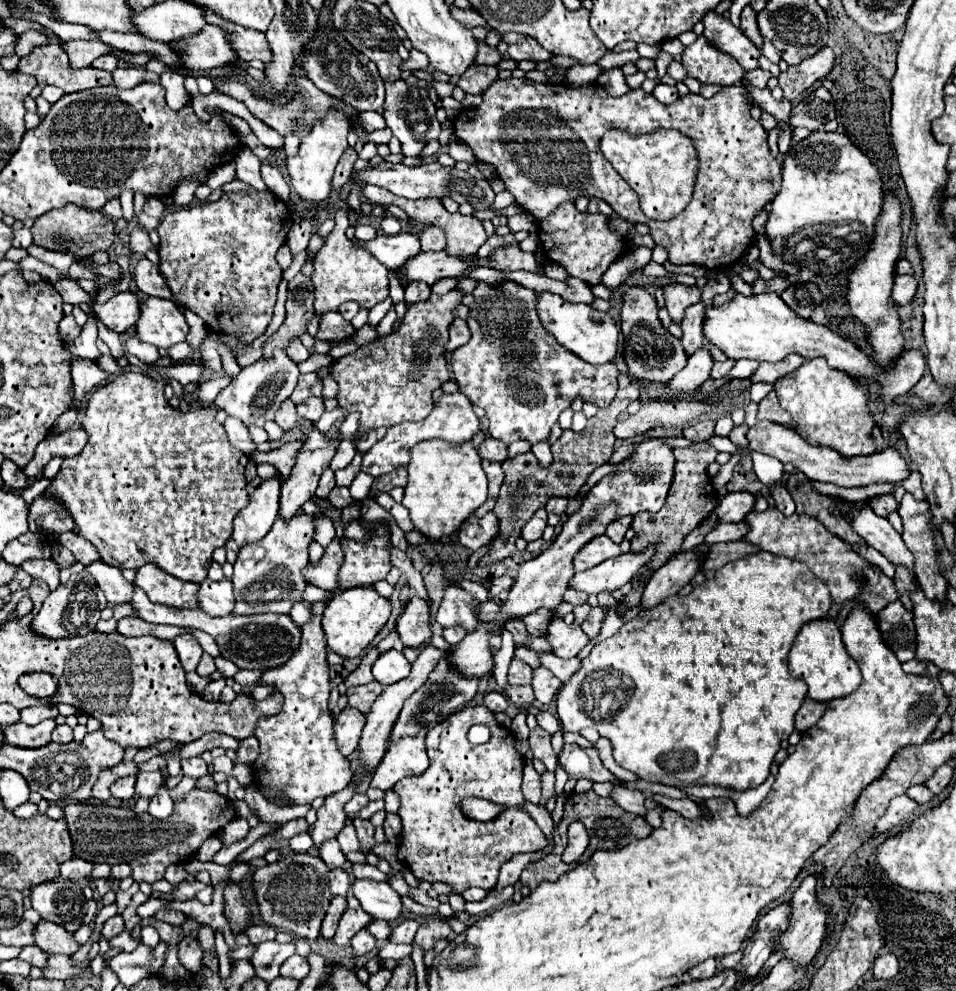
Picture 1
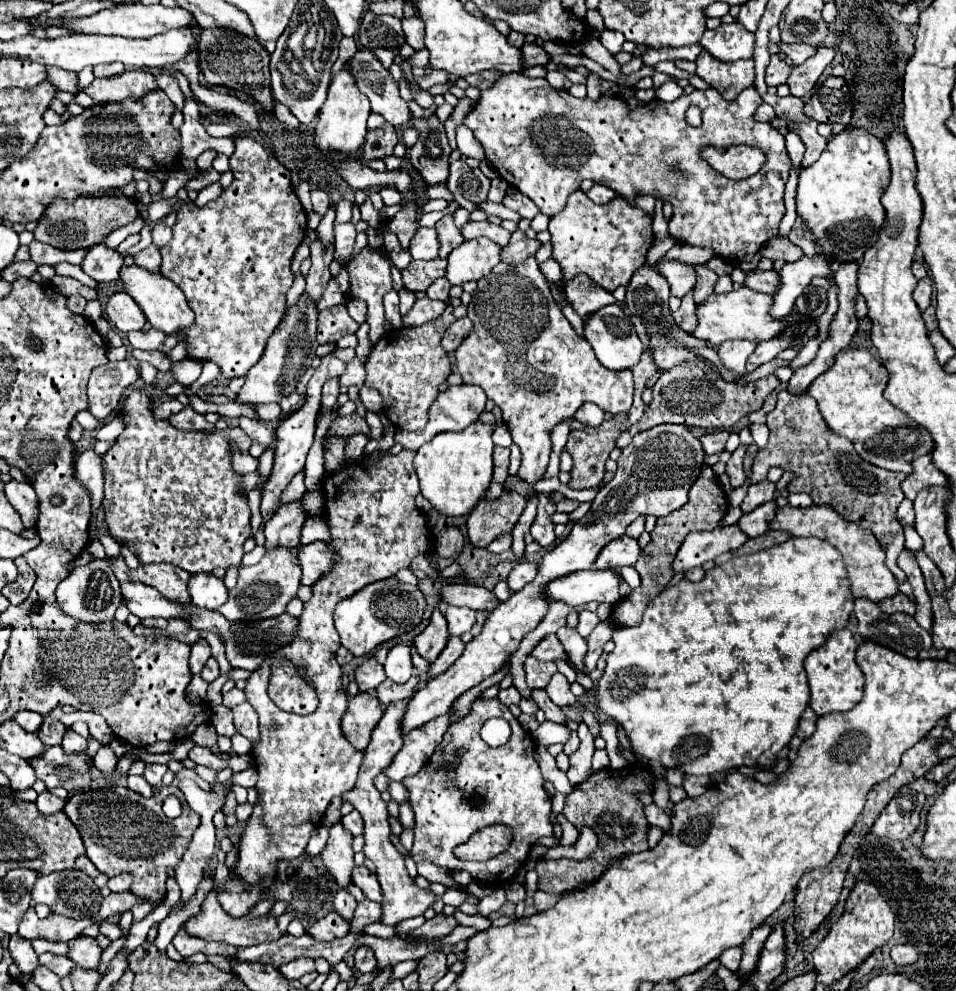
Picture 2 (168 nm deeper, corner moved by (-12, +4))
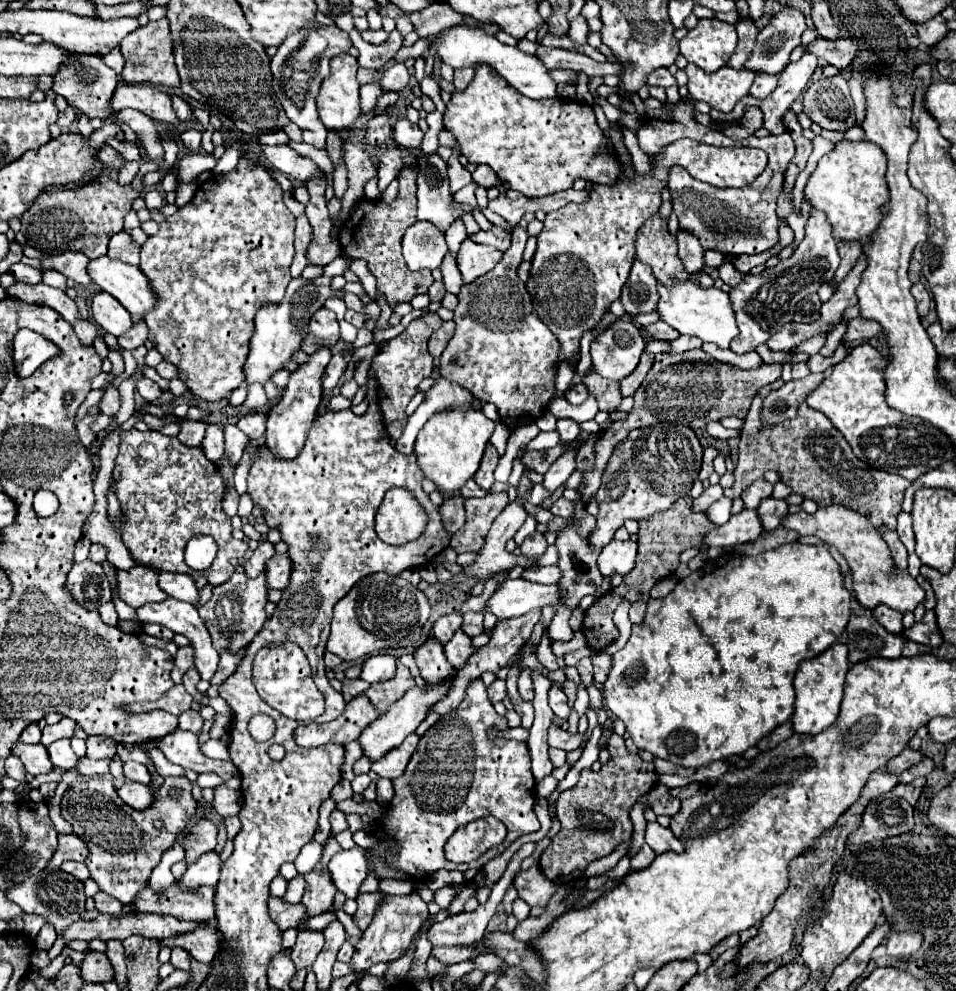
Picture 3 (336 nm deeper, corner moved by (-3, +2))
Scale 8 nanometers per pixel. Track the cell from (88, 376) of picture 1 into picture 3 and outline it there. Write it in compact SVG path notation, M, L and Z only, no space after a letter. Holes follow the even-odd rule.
M108 386L108 390L104 392L102 400L100 400L100 412L106 416L116 416L118 408L120 408L120 394L114 386Z

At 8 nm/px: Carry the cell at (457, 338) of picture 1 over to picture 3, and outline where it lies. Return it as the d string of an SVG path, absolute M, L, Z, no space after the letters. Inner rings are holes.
M450 320L450 322L442 322L442 326L430 336L430 340L428 340L428 350L430 350L430 354L432 354L434 358L438 358L438 356L444 352L444 348L446 348L448 340L452 338L452 334L454 334L454 322Z

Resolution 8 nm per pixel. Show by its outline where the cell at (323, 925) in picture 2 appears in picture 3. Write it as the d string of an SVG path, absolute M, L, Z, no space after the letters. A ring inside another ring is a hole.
M312 930L298 932L296 944L290 950L290 958L296 966L296 970L308 968L316 960L322 946L324 946L324 934L322 932L312 932Z

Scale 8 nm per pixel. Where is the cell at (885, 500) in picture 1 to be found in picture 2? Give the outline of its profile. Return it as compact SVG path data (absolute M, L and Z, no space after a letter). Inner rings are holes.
M903 500L899 510L897 510L897 520L907 526L907 524L913 524L915 520L915 512L913 512L913 502L911 500Z

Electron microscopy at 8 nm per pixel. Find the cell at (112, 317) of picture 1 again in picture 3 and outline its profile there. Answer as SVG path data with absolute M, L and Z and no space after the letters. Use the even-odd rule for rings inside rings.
M98 292L92 298L92 318L94 322L114 336L122 336L132 328L132 316L128 310L108 292Z

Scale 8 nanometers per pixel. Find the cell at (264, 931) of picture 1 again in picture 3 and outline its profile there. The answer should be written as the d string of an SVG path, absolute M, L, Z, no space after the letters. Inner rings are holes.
M326 912L322 916L316 916L316 918L310 918L308 924L310 924L310 930L324 930L332 920L336 920L336 914L334 912Z

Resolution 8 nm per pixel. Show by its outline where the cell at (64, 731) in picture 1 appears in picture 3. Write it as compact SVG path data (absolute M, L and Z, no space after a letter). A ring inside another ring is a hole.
M60 738L56 742L52 742L48 746L48 752L50 752L50 760L56 768L62 768L62 770L70 770L76 766L78 762L78 756L74 754L72 746L70 746L70 740L66 738Z

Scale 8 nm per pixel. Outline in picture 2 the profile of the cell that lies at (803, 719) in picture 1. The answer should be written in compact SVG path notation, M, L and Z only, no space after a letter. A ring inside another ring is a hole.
M807 708L801 716L801 722L799 722L799 730L797 730L797 736L799 738L809 738L813 732L815 732L815 724L817 724L817 714Z

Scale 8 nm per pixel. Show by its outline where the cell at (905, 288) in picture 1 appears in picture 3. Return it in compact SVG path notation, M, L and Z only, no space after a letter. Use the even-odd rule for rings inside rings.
M920 282L914 284L914 286L912 286L912 296L914 296L914 300L916 300L920 318L924 318L924 316L930 312L930 294L928 294L928 290L924 288L924 284L920 284Z

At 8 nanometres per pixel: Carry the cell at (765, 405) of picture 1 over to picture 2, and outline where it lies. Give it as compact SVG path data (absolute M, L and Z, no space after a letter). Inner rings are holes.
M781 390L775 410L767 414L767 426L771 430L769 444L757 452L755 462L753 462L753 472L749 480L745 482L745 486L729 492L727 496L729 504L739 506L745 498L745 488L753 482L765 480L767 470L773 464L781 466L783 470L793 470L797 476L787 486L787 490L807 492L815 504L829 504L843 518L855 522L861 528L871 530L873 536L879 540L883 552L887 552L887 566L891 568L895 578L903 582L905 572L901 572L897 564L897 556L905 550L905 536L903 536L903 526L895 518L895 512L905 498L905 494L901 492L901 482L905 474L889 472L889 470L871 466L869 462L861 460L849 440L829 432L827 424L823 422L817 410L817 402L809 394L793 396L791 392ZM861 486L871 486L871 496Z

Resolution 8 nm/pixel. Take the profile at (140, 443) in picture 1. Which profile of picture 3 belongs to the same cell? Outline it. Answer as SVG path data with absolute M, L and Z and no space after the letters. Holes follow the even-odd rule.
M132 428L127 432L121 432L120 438L120 454L118 454L116 466L114 466L116 496L118 496L118 502L122 508L122 526L120 526L122 538L124 538L124 544L128 546L128 550L132 552L134 560L140 564L150 564L160 570L190 574L192 578L198 578L204 574L208 578L210 586L220 586L222 582L226 582L234 574L234 566L230 560L242 558L246 554L244 546L248 546L248 542L236 540L232 536L230 516L226 516L222 510L222 498L224 498L226 486L224 486L224 480L222 480L216 464L212 464L202 454L200 448L184 446L178 438L164 436L154 430L140 432L140 430ZM196 534L208 534L218 544L218 556L214 560L214 568L210 568L206 572L192 572L184 562L186 542Z

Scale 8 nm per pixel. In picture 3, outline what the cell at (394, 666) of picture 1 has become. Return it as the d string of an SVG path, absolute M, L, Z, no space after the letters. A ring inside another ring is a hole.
M378 654L378 656L370 656L362 664L360 678L374 684L374 682L384 682L392 678L394 672L396 672L396 658L390 654Z

